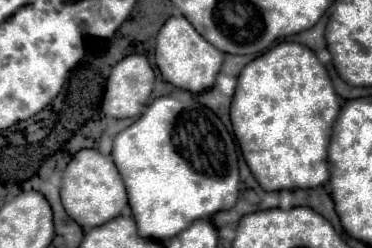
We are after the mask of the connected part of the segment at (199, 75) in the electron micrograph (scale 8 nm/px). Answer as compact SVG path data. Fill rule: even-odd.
M171 16L157 34L157 48L155 48L155 62L161 72L161 76L191 94L199 94L215 84L215 78L219 74L219 68L223 64L223 52L217 50L213 44L209 44L183 16Z

